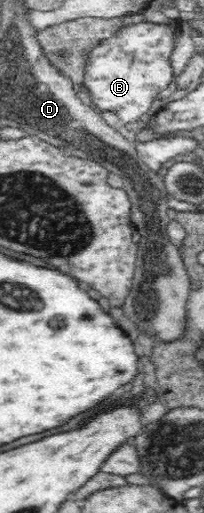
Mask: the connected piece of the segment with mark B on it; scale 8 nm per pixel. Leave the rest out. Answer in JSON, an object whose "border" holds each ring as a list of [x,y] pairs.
{"border":[[[147,21],[123,26],[111,38],[103,40],[99,46],[91,50],[84,74],[84,86],[92,99],[92,106],[100,112],[107,112],[107,110],[115,112],[120,125],[139,120],[150,109],[157,94],[165,90],[174,80],[170,58],[175,48],[175,40],[177,40],[175,25]]]}

